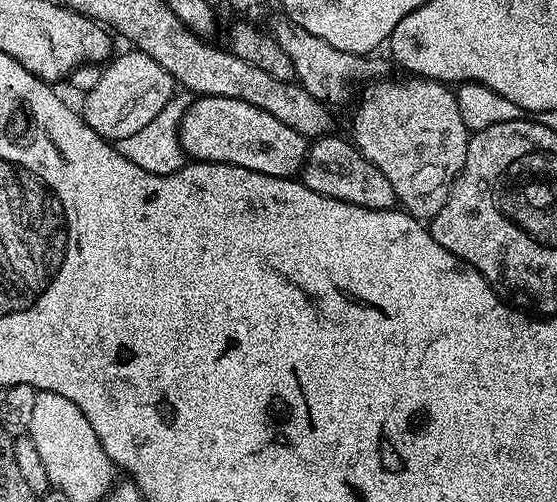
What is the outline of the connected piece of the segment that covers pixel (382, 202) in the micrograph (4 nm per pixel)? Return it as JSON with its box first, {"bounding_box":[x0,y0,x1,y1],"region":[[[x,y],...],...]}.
{"bounding_box":[299,135,398,209],"region":[[[322,135],[312,142],[305,156],[305,166],[301,168],[299,180],[311,191],[324,197],[339,199],[351,203],[355,207],[368,209],[392,209],[398,204],[395,187],[391,187],[391,179],[371,163],[357,150],[352,140],[334,135]]]}

